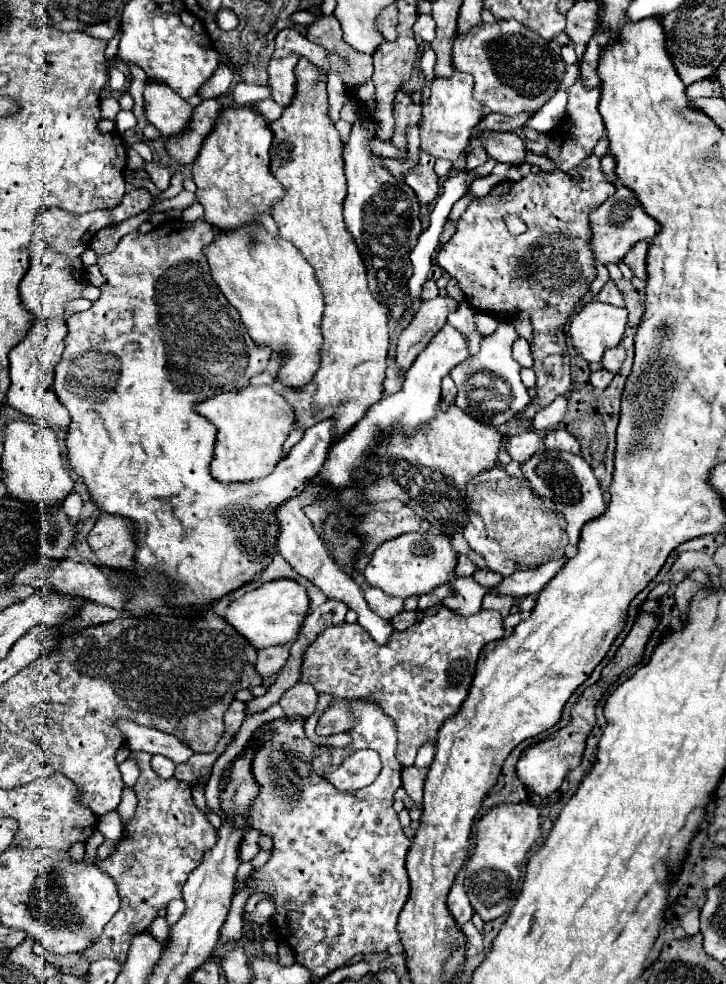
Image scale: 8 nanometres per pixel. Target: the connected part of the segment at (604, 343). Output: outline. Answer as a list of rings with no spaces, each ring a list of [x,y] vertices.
[[[590,301],[570,323],[570,341],[586,361],[600,361],[604,351],[616,347],[624,335],[628,311]]]

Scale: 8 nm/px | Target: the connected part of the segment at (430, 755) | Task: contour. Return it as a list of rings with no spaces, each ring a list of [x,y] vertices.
[[[426,743],[426,747],[420,747],[414,765],[416,767],[430,767],[432,765],[432,759],[434,759],[434,745],[432,743]]]

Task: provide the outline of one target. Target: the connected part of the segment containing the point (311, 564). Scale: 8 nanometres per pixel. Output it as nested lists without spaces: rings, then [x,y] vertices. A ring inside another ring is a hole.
[[[292,497],[288,501],[284,501],[276,511],[274,511],[276,519],[278,519],[278,537],[276,537],[276,549],[278,553],[292,565],[292,569],[302,575],[304,579],[308,579],[310,583],[314,583],[316,587],[322,589],[322,593],[326,597],[332,599],[340,599],[344,603],[348,603],[350,609],[354,609],[358,613],[358,623],[372,635],[372,639],[376,639],[376,643],[386,643],[390,633],[392,633],[392,625],[384,619],[380,619],[376,613],[370,611],[362,591],[358,589],[358,585],[354,583],[352,577],[348,577],[346,573],[340,571],[340,567],[334,563],[334,559],[330,557],[330,551],[324,547],[324,543],[320,541],[320,535],[316,533],[316,529],[312,527],[310,519],[304,515],[298,497]]]

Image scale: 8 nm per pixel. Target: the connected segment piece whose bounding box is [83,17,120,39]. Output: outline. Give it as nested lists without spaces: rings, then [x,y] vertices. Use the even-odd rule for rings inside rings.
[[[112,17],[112,19],[110,19],[110,21],[106,21],[106,23],[92,25],[83,31],[89,35],[94,35],[96,38],[112,39],[112,37],[116,35],[118,27],[120,27],[120,21],[118,21],[118,17]]]

